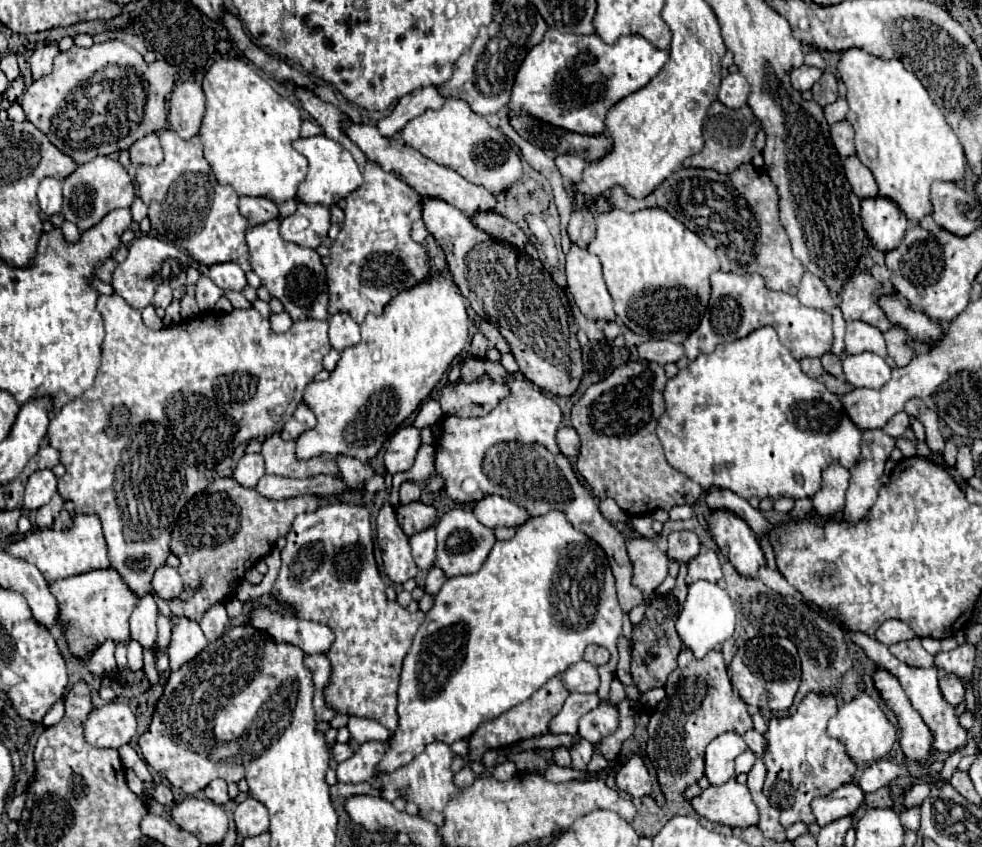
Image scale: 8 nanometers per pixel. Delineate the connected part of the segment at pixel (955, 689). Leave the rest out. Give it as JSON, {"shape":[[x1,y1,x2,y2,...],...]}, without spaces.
{"shape":[[949,674,949,676,941,676,939,678,939,690,943,694,943,698,953,706,957,708,961,702,963,702,963,684,961,680,955,676,955,674]]}

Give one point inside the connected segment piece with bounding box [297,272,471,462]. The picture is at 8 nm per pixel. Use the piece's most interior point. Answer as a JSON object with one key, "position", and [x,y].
{"position":[403,353]}

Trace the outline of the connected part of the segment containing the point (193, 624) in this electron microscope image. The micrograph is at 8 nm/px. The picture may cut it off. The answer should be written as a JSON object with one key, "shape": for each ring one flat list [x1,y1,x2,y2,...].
{"shape":[[171,616,171,640,167,646,171,670,191,662,205,646,207,638,197,620,189,620,187,616]]}

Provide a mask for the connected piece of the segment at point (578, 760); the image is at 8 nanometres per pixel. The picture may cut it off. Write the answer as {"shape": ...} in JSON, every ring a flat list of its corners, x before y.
{"shape":[[581,738,579,746,571,748,571,760,573,760,571,768,573,770,585,770,587,764,589,764,589,760,591,760,591,756,593,756,593,744]]}

